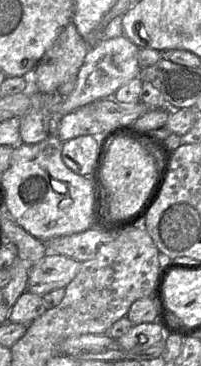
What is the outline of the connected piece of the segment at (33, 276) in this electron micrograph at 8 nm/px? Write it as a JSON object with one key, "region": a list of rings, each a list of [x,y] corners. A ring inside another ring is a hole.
{"region":[[[47,254],[28,271],[27,291],[43,296],[66,288],[77,276],[80,262],[60,254]]]}

